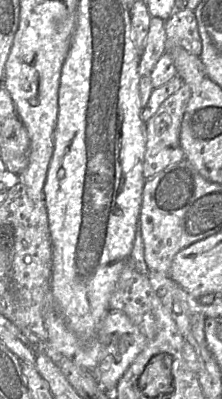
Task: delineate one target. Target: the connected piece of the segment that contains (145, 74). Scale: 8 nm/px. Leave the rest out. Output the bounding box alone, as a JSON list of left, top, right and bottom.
[138,17,167,108]

